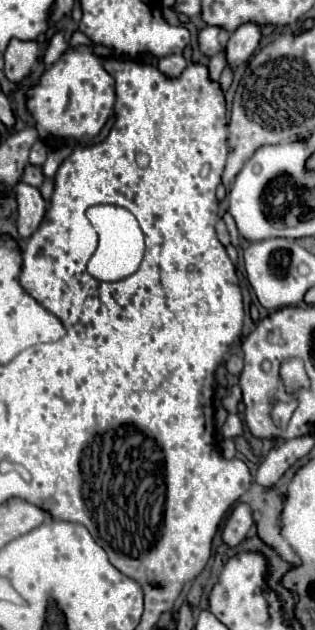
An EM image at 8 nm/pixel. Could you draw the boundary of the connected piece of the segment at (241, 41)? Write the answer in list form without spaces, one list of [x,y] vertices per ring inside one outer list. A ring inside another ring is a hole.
[[[243,23],[239,25],[233,33],[231,33],[231,39],[225,47],[225,53],[227,53],[227,63],[231,67],[237,67],[239,63],[247,61],[253,51],[257,49],[261,41],[261,25],[257,23]]]

